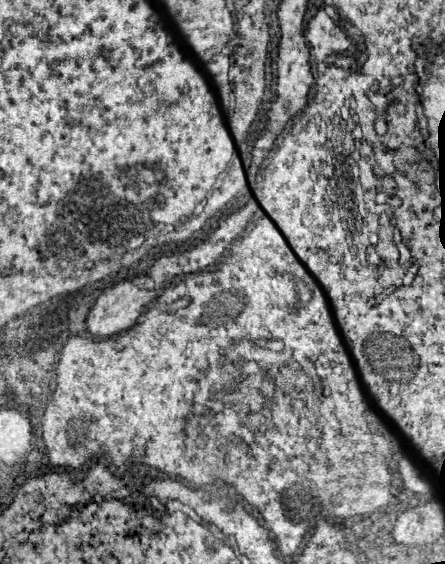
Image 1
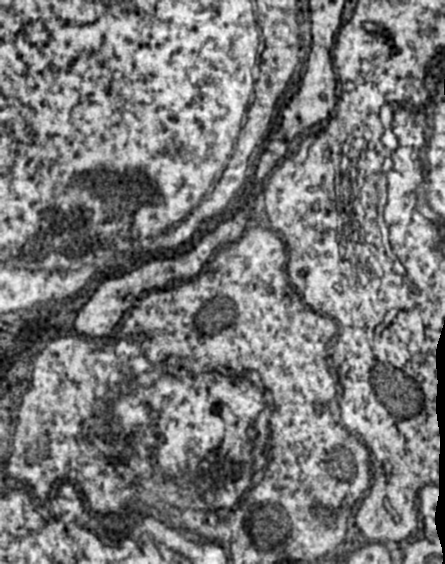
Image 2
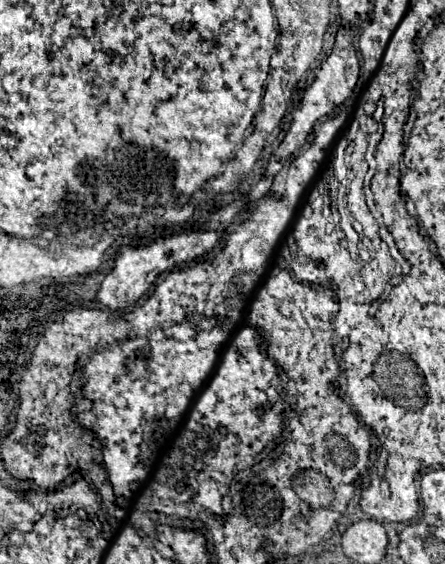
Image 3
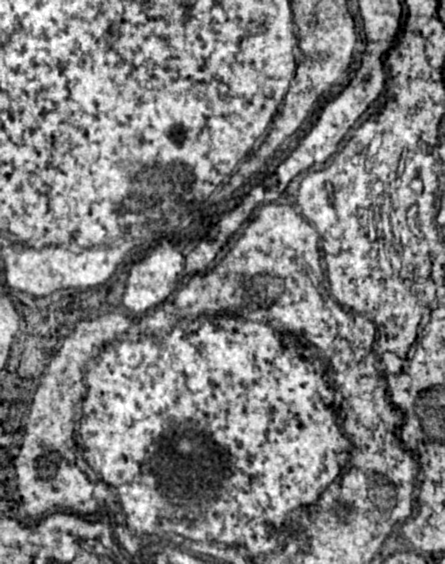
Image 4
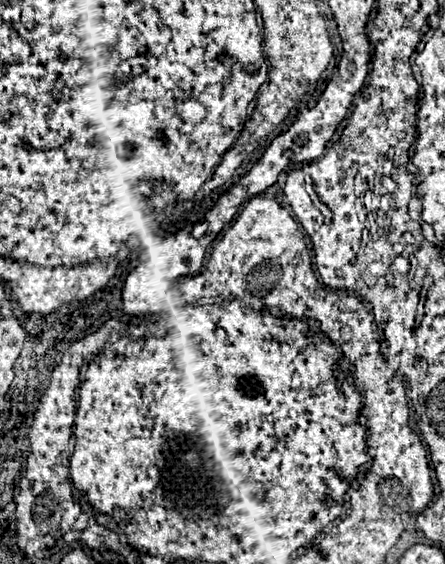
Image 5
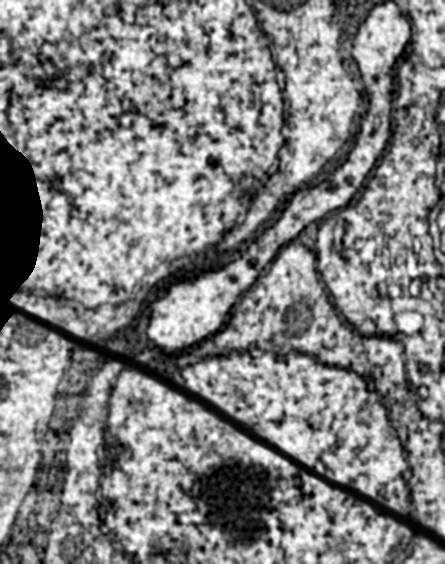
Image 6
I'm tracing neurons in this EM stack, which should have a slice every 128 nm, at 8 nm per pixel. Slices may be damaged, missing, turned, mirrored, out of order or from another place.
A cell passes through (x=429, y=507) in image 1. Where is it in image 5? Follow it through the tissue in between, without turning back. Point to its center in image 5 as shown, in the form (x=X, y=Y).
(x=422, y=563)

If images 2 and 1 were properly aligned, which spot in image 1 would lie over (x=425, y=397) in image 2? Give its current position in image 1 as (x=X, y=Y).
(x=433, y=371)

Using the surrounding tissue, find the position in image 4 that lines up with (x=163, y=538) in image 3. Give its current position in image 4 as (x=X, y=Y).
(x=199, y=561)

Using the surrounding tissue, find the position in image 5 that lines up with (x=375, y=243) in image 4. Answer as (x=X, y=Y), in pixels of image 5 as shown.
(x=364, y=232)

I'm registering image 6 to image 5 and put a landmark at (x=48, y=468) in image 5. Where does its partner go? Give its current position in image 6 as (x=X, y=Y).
(x=86, y=492)

